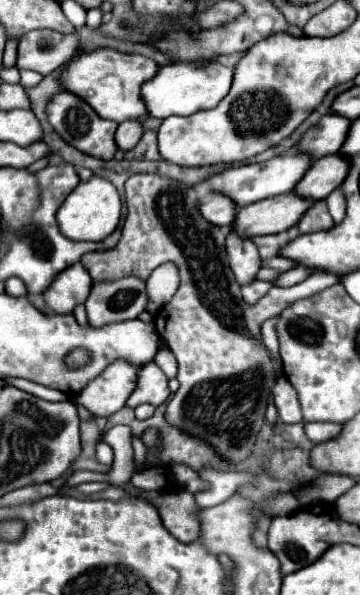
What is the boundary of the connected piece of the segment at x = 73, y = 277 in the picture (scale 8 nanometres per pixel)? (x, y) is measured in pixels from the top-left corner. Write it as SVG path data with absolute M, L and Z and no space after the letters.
M71 264L65 272L59 272L53 278L53 284L41 294L47 308L53 312L73 312L77 304L83 304L91 290L91 276L85 272L83 264Z

